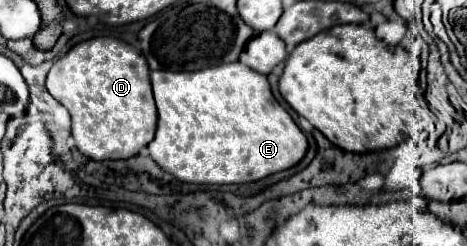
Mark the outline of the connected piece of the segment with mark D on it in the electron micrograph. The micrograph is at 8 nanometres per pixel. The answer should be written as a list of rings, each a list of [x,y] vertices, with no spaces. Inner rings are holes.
[[[97,37],[75,45],[65,57],[53,63],[47,75],[47,91],[71,113],[71,135],[77,143],[77,149],[89,159],[129,159],[137,155],[141,147],[153,141],[157,127],[157,109],[153,101],[147,61],[125,41],[113,37]]]

